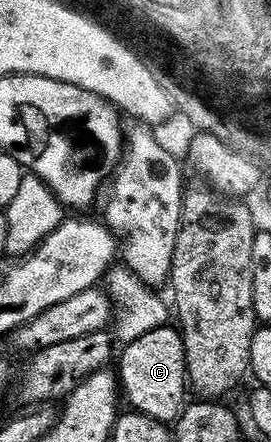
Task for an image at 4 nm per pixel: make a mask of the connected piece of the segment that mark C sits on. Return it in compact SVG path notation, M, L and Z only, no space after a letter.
M172 324L155 327L140 335L139 339L127 342L119 353L115 372L119 378L119 389L129 400L130 410L147 415L156 421L172 423L187 404L187 374L185 372L185 348L180 328Z

